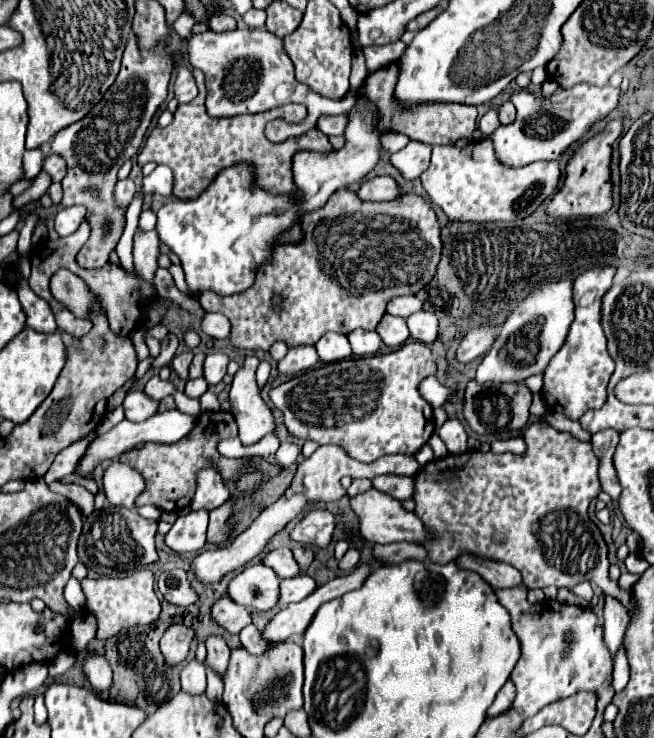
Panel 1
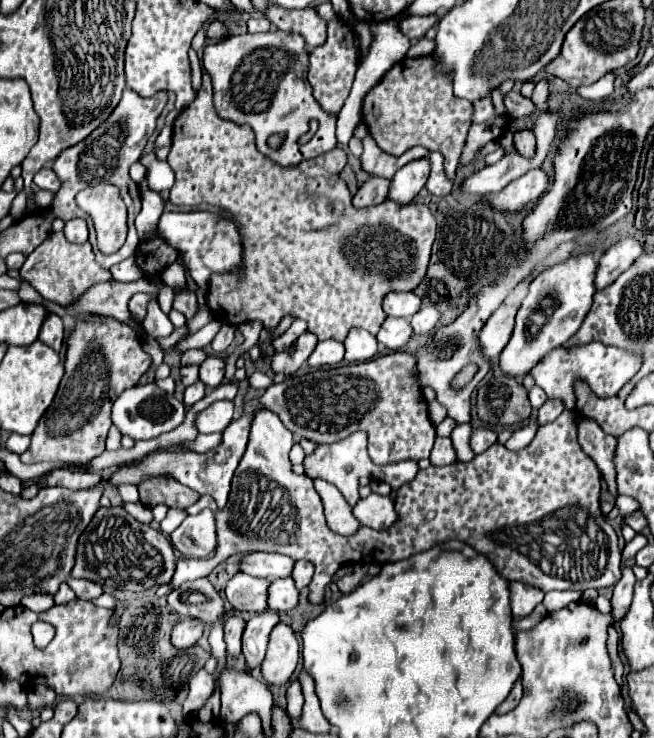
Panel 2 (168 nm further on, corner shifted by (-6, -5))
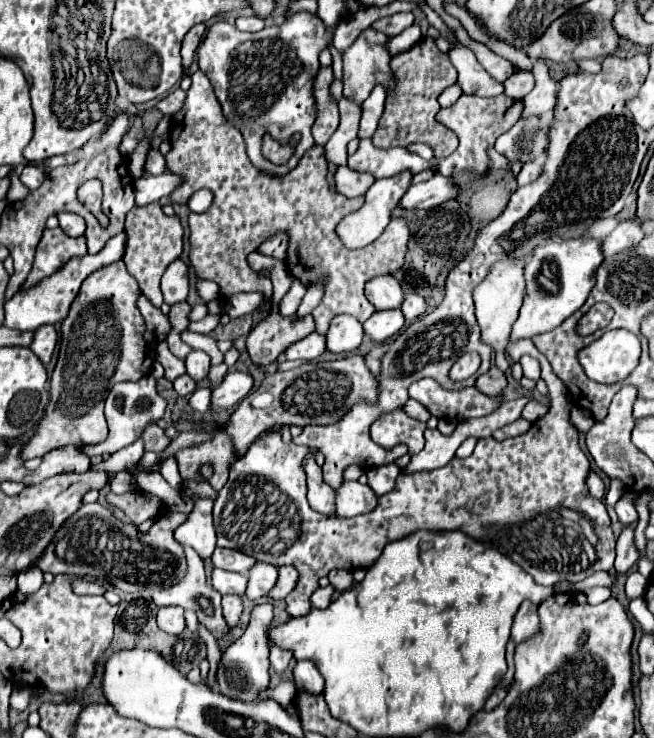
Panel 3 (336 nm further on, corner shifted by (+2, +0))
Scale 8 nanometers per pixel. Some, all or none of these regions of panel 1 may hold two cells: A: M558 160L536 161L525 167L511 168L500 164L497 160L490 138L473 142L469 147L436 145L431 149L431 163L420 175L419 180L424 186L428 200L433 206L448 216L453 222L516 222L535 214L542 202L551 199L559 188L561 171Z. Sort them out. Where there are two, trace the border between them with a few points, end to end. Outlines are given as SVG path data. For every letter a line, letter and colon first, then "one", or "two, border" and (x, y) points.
A: one

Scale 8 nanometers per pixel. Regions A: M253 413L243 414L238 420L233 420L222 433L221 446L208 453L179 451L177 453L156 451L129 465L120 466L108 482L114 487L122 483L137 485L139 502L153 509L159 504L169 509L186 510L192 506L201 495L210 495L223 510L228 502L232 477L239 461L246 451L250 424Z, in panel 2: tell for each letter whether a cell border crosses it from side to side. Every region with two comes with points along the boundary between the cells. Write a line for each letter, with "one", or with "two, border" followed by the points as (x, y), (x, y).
A: two, border (137, 485), (146, 475), (166, 474), (171, 475), (201, 494)

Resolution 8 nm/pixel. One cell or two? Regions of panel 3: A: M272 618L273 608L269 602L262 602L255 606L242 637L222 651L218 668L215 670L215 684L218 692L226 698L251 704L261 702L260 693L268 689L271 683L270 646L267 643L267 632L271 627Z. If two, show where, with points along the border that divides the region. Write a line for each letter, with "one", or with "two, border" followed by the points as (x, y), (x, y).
A: one

